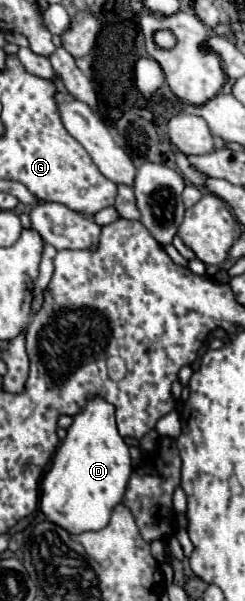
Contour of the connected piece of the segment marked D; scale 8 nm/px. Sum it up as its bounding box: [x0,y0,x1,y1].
[39,396,131,534]

